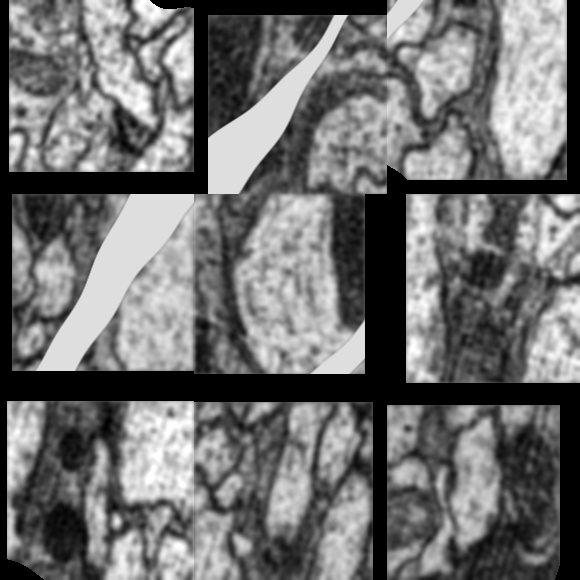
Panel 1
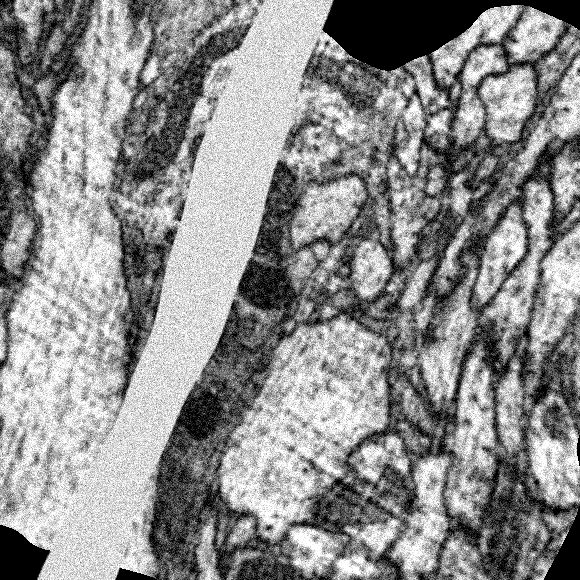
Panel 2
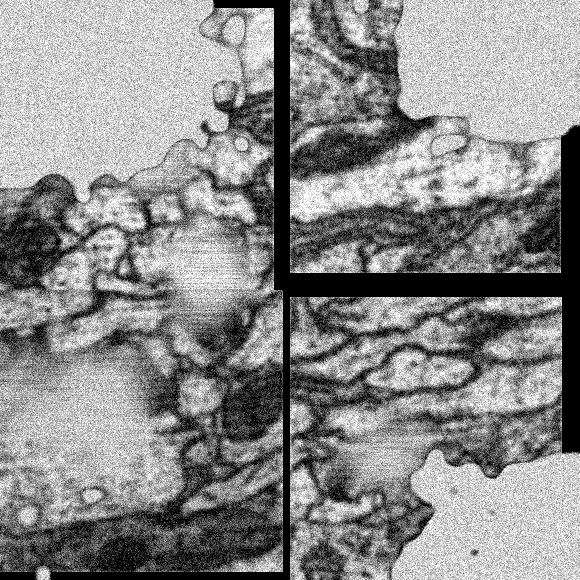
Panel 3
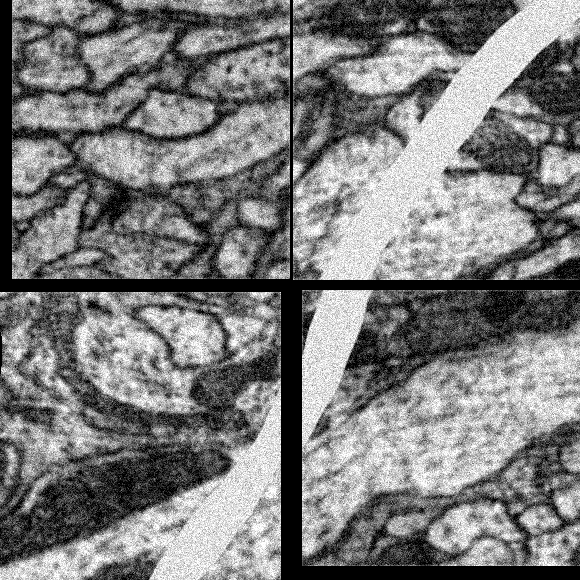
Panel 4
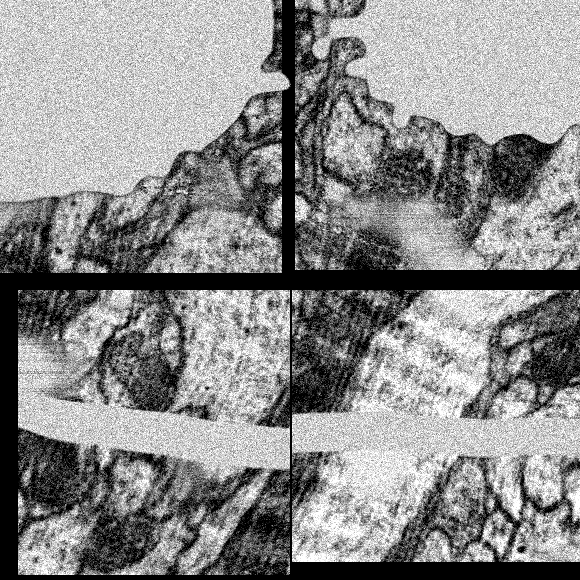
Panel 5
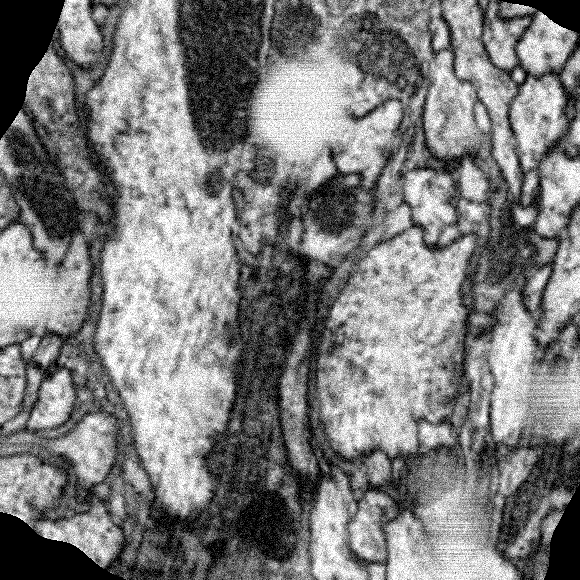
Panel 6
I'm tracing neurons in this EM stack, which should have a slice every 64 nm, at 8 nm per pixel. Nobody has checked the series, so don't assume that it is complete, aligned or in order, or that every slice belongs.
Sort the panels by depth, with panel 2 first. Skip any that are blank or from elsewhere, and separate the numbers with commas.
2, 3, 5, 4, 1, 6

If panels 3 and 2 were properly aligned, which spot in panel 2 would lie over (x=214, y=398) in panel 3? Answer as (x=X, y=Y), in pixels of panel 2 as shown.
(x=296, y=559)

